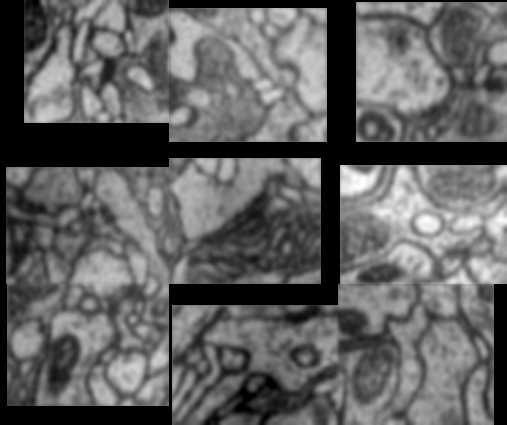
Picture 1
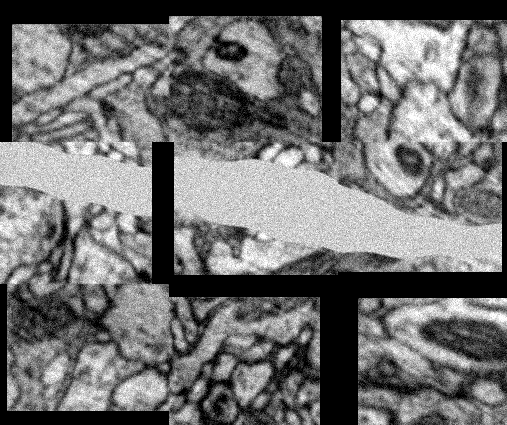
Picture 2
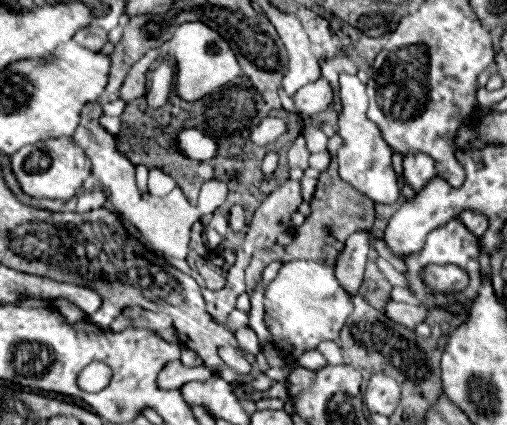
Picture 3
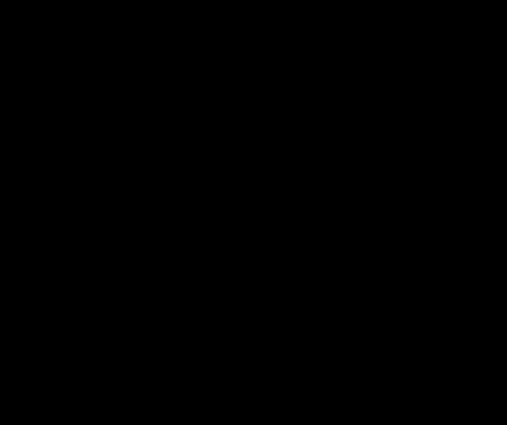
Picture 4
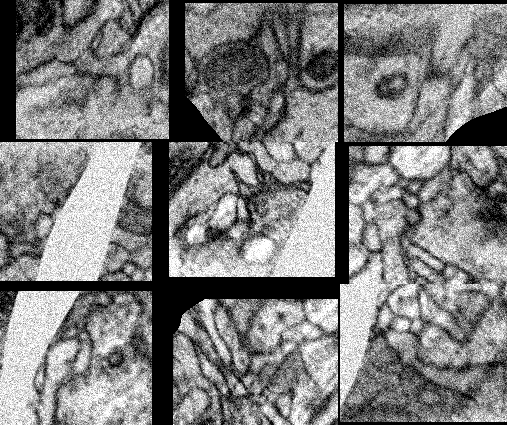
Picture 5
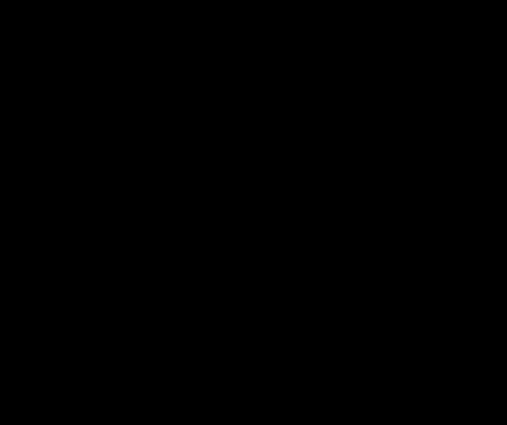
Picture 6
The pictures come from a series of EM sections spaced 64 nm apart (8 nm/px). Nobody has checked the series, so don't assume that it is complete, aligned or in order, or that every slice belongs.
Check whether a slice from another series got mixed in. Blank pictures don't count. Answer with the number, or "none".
none

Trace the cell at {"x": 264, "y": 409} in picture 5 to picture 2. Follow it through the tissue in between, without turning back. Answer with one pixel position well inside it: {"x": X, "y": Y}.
{"x": 293, "y": 420}

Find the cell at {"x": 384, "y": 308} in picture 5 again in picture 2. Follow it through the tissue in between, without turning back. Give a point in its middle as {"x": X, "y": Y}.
{"x": 128, "y": 222}

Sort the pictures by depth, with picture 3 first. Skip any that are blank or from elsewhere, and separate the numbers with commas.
3, 1, 2, 5

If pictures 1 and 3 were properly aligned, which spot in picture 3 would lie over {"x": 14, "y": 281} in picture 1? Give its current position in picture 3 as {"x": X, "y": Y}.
{"x": 391, "y": 291}

